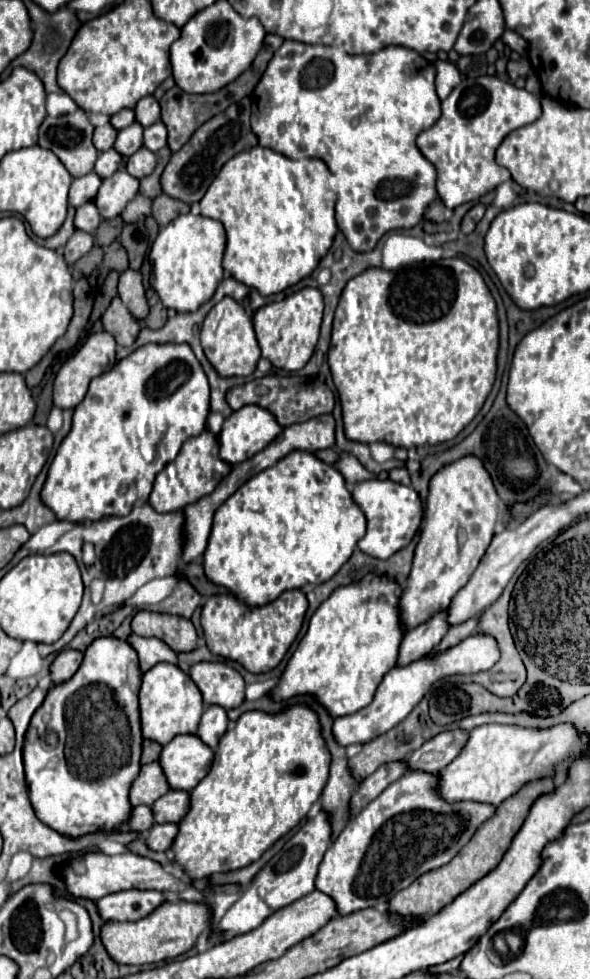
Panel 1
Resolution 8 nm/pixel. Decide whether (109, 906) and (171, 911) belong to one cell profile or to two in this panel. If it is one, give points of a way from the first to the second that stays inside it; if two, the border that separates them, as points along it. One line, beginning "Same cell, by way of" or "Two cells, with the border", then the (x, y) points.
Two cells, with the border (106, 921), (134, 922), (146, 918), (149, 914), (152, 914), (152, 911), (156, 910), (156, 907), (168, 902)

